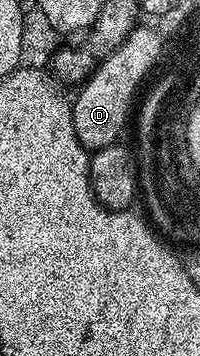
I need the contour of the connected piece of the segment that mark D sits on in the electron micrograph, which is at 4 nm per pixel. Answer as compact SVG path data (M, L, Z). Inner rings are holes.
M137 25L132 28L132 32L122 40L119 45L112 51L107 52L97 62L93 72L79 84L80 91L71 100L72 104L72 124L74 125L74 133L78 137L80 144L84 146L84 150L91 153L102 149L103 147L113 146L117 142L116 139L124 131L124 126L129 126L130 116L133 114L134 106L132 102L136 99L136 94L140 91L140 86L144 83L144 78L152 71L152 66L160 59L160 54L164 51L164 39L152 27L143 27Z

